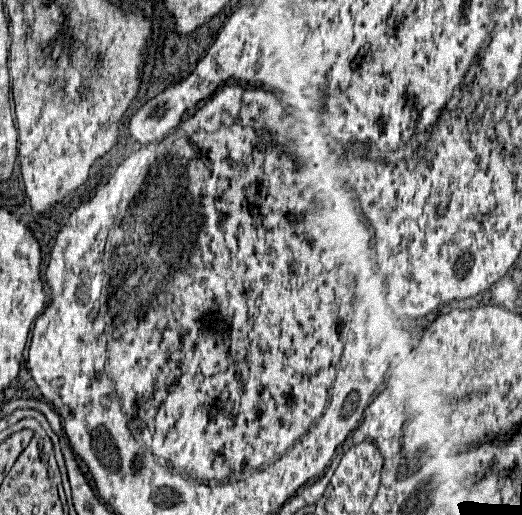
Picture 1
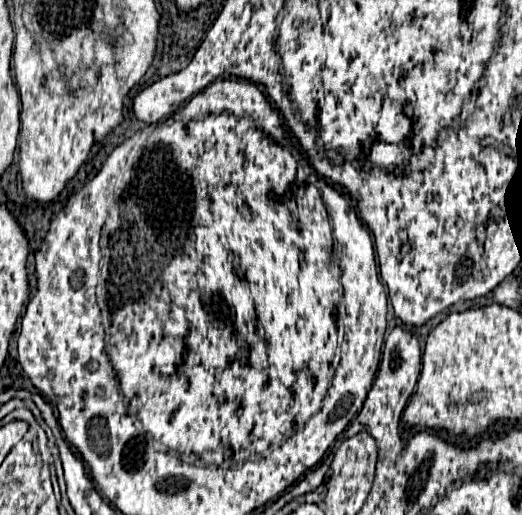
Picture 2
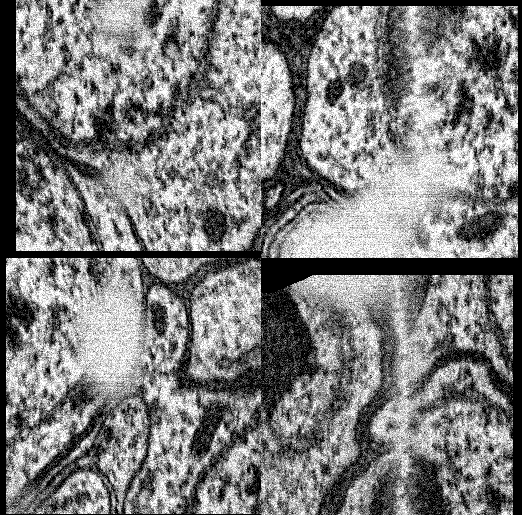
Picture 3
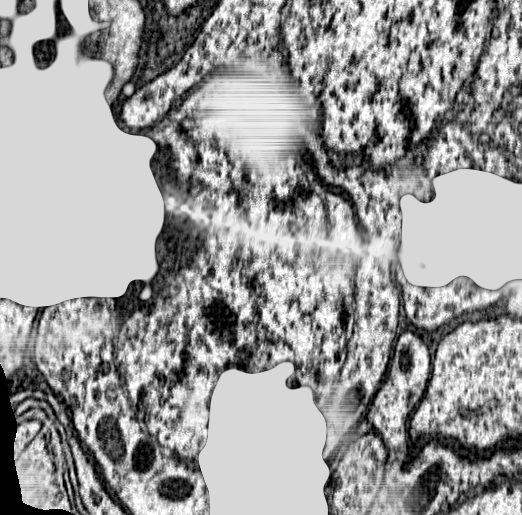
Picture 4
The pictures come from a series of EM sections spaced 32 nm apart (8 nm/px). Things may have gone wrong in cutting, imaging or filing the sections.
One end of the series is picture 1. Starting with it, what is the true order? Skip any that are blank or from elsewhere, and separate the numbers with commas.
1, 4, 2, 3

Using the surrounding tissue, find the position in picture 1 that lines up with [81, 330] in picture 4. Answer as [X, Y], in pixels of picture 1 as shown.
[75, 337]

